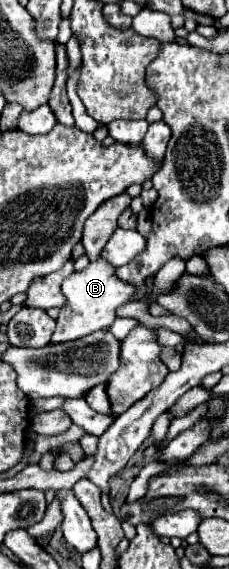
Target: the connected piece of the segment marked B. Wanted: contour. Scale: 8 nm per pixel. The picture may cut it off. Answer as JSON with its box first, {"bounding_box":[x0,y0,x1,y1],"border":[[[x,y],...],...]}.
{"bounding_box":[52,258,134,342],"border":[[[98,258],[96,262],[90,262],[82,272],[72,272],[62,282],[62,294],[66,298],[66,304],[60,308],[60,316],[56,318],[58,326],[52,336],[52,342],[76,340],[96,330],[112,326],[112,322],[116,320],[116,308],[124,302],[130,302],[134,290],[132,286],[116,278],[114,266],[108,266],[106,262],[102,262],[102,258]]]}

